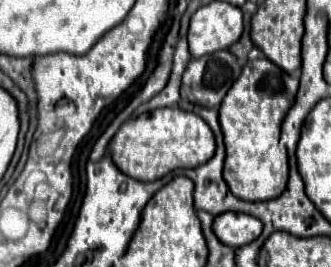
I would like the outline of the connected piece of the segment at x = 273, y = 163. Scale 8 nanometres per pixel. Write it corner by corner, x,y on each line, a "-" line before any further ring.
268,58
248,60
238,76
238,82
230,86
222,106
218,110
218,122
224,134
226,158
224,180
230,192
240,200
268,200
282,194
288,180
288,154
278,142
280,124
288,108
294,104
298,92
298,80
280,70

